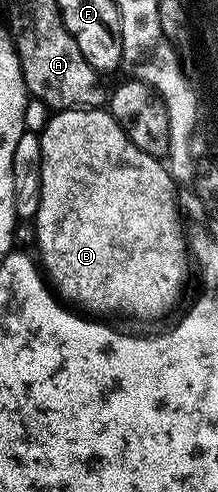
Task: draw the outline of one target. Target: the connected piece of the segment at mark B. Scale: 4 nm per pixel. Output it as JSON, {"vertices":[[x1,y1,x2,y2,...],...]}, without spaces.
{"vertices":[[110,110,56,111,50,117,52,119,44,125,43,131,38,132,41,147,40,205,33,218,35,242,40,255,38,258,41,260,42,268,49,278,50,284,64,300,69,299,67,301,70,304,76,305,75,303,77,303,89,311,121,311,125,315,131,313,141,319,153,319,157,315,163,314,178,299,179,290,182,289,183,282,187,279,187,263,189,264,185,235,182,227,181,229,179,227,175,209,177,184,172,179,170,170,156,156,137,149,137,145,133,145,133,141,129,141,129,137,121,129,119,122,112,117]]}

